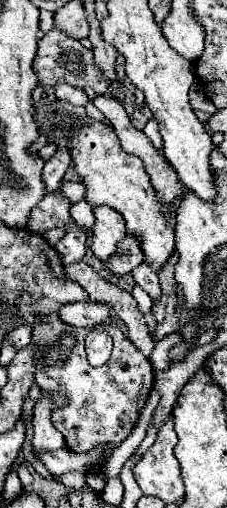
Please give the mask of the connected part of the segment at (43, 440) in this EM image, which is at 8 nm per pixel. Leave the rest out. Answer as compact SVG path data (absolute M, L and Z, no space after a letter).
M42 391L42 399L34 405L32 453L36 457L38 457L40 451L56 451L56 449L60 449L60 447L66 445L62 433L50 421L52 409L58 409L58 407L64 407L64 405L66 405L66 397L62 397L62 395L50 395L46 391Z

